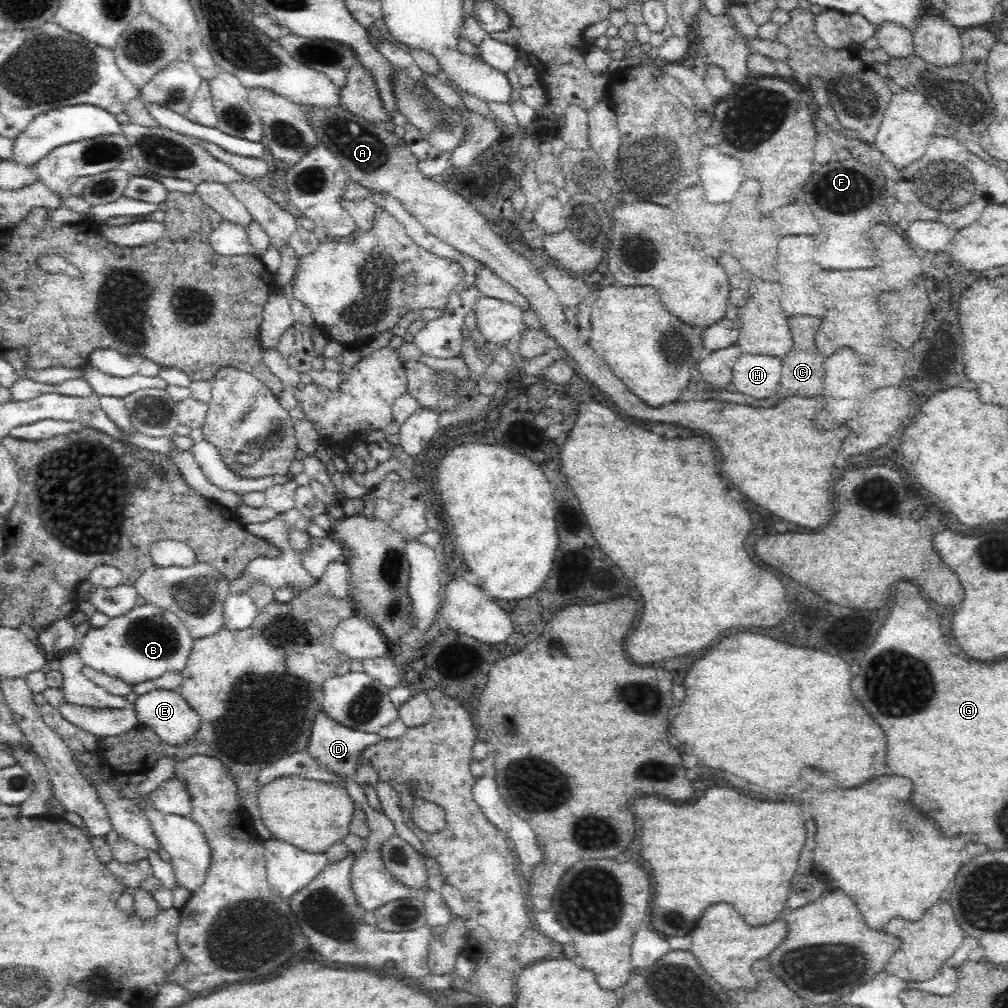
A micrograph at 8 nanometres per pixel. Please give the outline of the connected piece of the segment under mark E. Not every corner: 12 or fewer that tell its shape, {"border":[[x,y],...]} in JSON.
{"border":[[152,690],[135,701],[141,726],[170,746],[201,727],[178,690]]}

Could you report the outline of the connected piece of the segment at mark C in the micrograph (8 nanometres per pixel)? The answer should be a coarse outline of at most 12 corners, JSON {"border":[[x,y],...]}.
{"border":[[787,317],[793,345],[782,357],[780,386],[819,396],[823,358],[814,336],[820,318]]}

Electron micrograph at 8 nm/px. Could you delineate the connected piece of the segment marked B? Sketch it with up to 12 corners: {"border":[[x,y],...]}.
{"border":[[152,603],[93,628],[85,667],[127,685],[181,673],[193,649]]}

